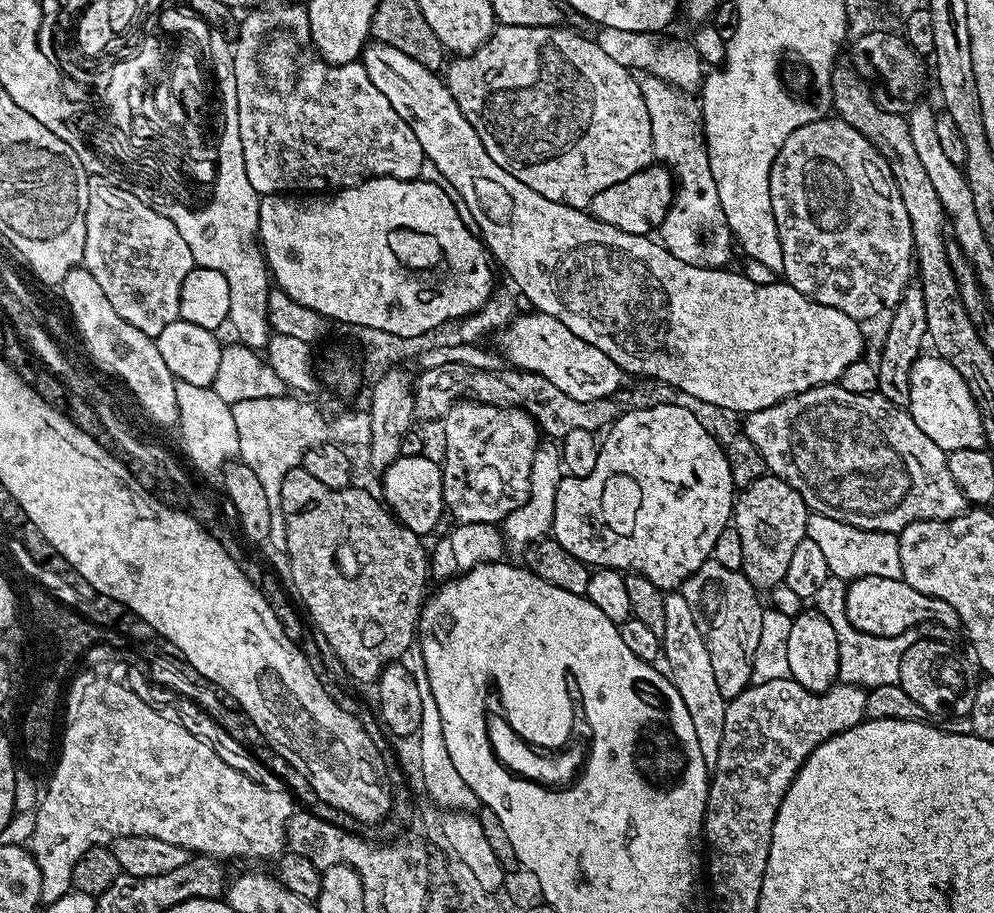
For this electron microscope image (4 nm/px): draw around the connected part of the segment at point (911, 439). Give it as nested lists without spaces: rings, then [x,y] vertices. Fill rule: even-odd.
[[[839,383],[820,384],[817,388],[811,388],[805,392],[800,392],[797,396],[791,396],[785,400],[779,400],[774,406],[766,406],[766,410],[749,412],[743,417],[744,428],[742,434],[762,450],[762,458],[766,462],[768,472],[785,480],[806,502],[806,506],[812,512],[822,514],[826,518],[838,518],[838,522],[846,522],[850,526],[858,526],[862,530],[871,532],[895,532],[900,533],[903,528],[910,526],[916,520],[949,520],[955,516],[961,515],[965,511],[966,501],[964,495],[950,478],[948,469],[948,453],[941,450],[938,442],[930,442],[922,430],[918,430],[918,422],[909,414],[907,408],[894,406],[886,398],[878,394],[854,394],[850,390],[841,388]]]

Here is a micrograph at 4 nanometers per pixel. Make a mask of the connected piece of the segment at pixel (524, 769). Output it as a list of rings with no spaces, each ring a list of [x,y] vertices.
[[[580,710],[575,713],[573,718],[573,726],[570,734],[567,734],[566,742],[560,746],[538,746],[537,743],[524,741],[522,737],[513,734],[510,722],[499,711],[487,713],[488,718],[488,734],[486,734],[486,742],[490,746],[494,746],[491,754],[502,764],[502,760],[506,760],[512,766],[510,774],[520,774],[520,776],[534,776],[540,780],[556,780],[556,782],[564,782],[574,778],[572,772],[576,766],[584,766],[584,747],[592,744],[592,731],[590,730],[590,722],[586,718],[584,711]]]

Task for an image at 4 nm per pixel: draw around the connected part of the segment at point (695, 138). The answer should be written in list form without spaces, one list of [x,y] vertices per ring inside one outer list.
[[[645,75],[640,80],[642,98],[646,98],[646,114],[650,114],[650,134],[652,135],[652,155],[663,167],[669,169],[674,177],[674,195],[668,212],[664,215],[658,229],[659,243],[663,244],[674,258],[682,258],[682,262],[690,262],[699,268],[722,268],[729,262],[734,252],[732,231],[726,222],[726,214],[722,210],[722,202],[718,198],[718,186],[714,182],[714,174],[710,170],[708,145],[704,143],[702,113],[699,99],[686,93],[681,88],[663,81],[662,78]]]

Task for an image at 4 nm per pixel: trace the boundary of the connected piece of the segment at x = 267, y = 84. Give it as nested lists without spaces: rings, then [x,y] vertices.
[[[303,3],[264,4],[253,7],[245,16],[232,49],[238,92],[238,130],[234,136],[246,166],[246,178],[250,178],[256,192],[261,196],[328,194],[376,176],[415,180],[423,173],[420,171],[426,168],[426,157],[414,130],[398,118],[398,110],[390,106],[386,94],[370,82],[363,63],[325,64],[313,51],[308,9]]]

